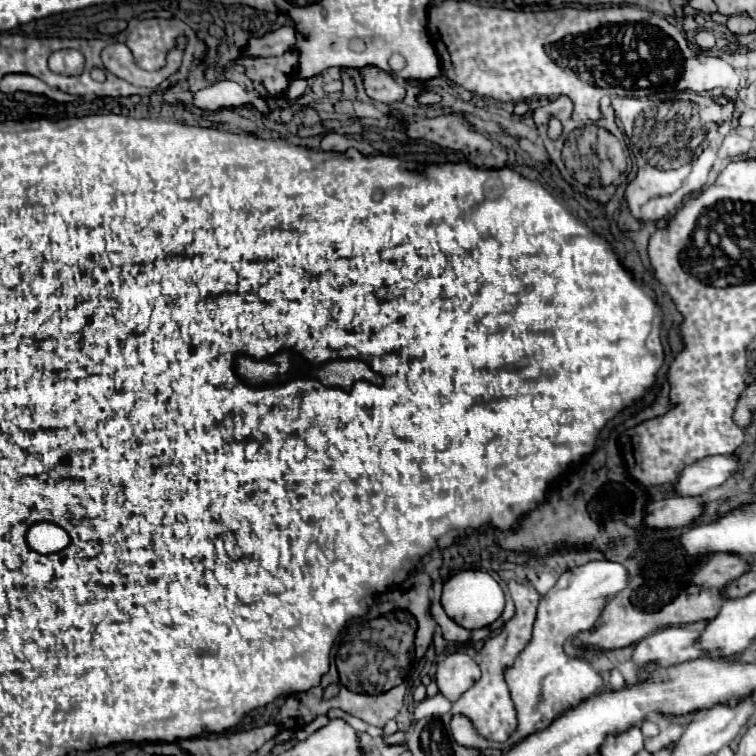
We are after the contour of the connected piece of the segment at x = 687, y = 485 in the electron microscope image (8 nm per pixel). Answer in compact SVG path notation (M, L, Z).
M709 456L683 468L675 482L675 492L679 496L699 496L709 488L721 486L737 468L735 456Z

